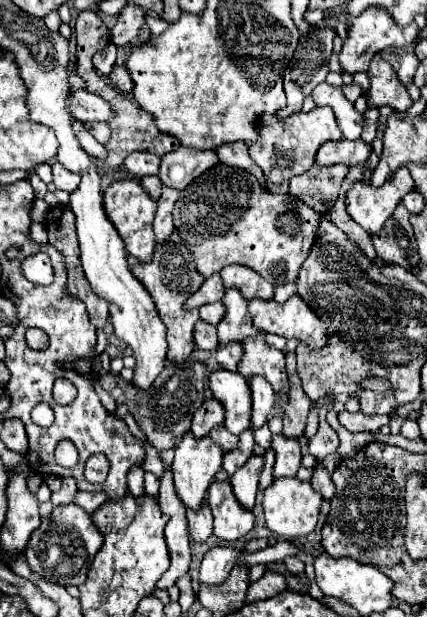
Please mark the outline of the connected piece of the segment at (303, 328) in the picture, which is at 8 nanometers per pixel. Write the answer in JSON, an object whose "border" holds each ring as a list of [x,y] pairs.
{"border":[[[292,295],[282,305],[278,305],[276,301],[252,299],[252,301],[248,301],[248,311],[250,311],[250,317],[252,317],[252,325],[258,331],[274,333],[274,335],[280,335],[284,339],[298,339],[298,341],[306,343],[310,349],[322,349],[328,343],[328,335],[326,335],[326,327],[322,323],[322,319],[316,317],[314,311],[298,295]]]}

